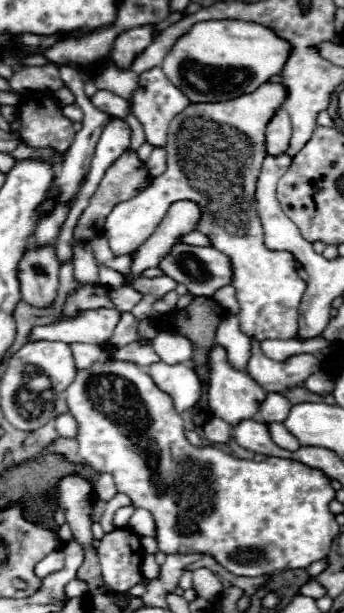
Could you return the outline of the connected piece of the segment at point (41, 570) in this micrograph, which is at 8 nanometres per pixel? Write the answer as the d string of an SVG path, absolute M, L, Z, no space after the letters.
M54 550L54 552L50 552L42 562L38 562L38 566L36 566L36 574L38 574L40 578L44 578L44 576L56 572L56 570L62 570L62 566L64 566L62 550Z

